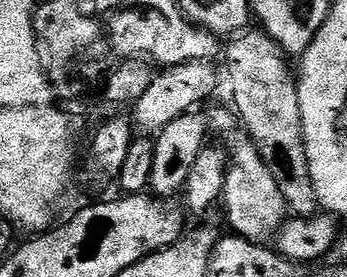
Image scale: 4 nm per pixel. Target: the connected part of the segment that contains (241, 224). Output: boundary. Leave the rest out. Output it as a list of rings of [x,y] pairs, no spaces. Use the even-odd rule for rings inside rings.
[[[238,133],[230,141],[227,155],[229,160],[225,173],[223,208],[233,226],[230,228],[253,243],[272,240],[287,218],[287,206],[283,201],[283,193],[279,193],[279,185],[275,185],[275,177],[271,177],[267,165],[263,165],[263,157],[259,157],[255,145],[244,134]]]

